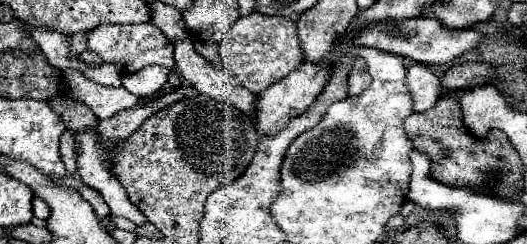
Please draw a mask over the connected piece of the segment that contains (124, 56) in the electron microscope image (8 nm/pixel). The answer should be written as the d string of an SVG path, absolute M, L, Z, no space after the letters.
M152 23L140 25L98 25L88 33L88 51L94 51L102 57L102 61L112 63L120 75L136 73L148 65L164 65L174 69L174 45L162 35L158 27Z

